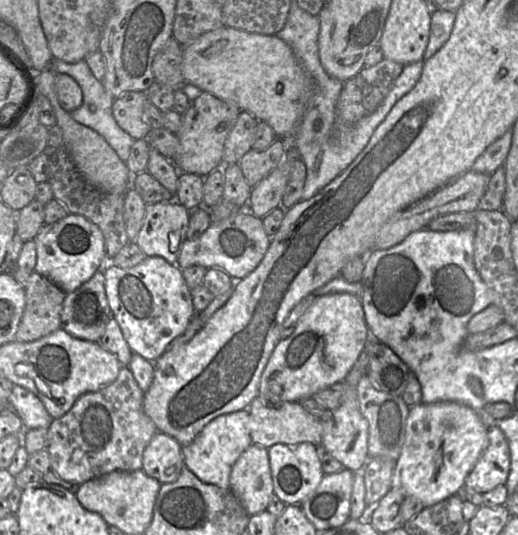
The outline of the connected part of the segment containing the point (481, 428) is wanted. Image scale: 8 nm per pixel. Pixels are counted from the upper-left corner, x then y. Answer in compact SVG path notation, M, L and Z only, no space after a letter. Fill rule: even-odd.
M441 401L432 404L421 402L411 406L406 425L405 441L393 471L391 488L401 490L405 497L417 498L424 507L462 493L467 476L487 447L487 434L488 427L482 422L478 412L464 404Z

